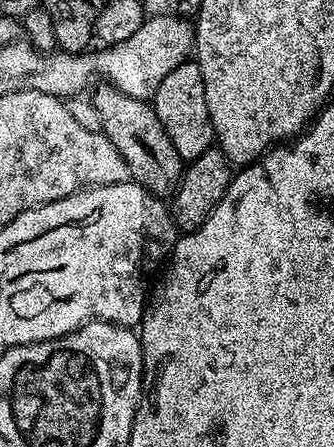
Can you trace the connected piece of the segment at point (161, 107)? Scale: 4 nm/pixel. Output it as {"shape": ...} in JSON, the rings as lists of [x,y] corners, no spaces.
{"shape":[[[188,60],[173,68],[173,72],[169,72],[165,80],[161,80],[153,105],[157,112],[157,120],[161,120],[161,128],[165,128],[169,140],[173,140],[173,148],[177,148],[184,163],[189,163],[206,150],[212,149],[215,129],[209,116],[209,104],[205,104],[205,84],[201,80],[198,62]]]}

